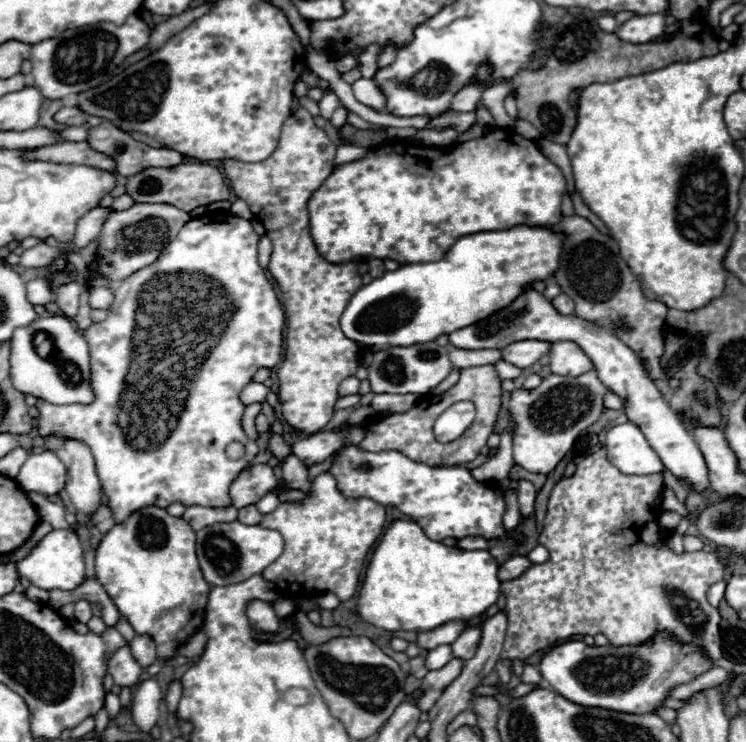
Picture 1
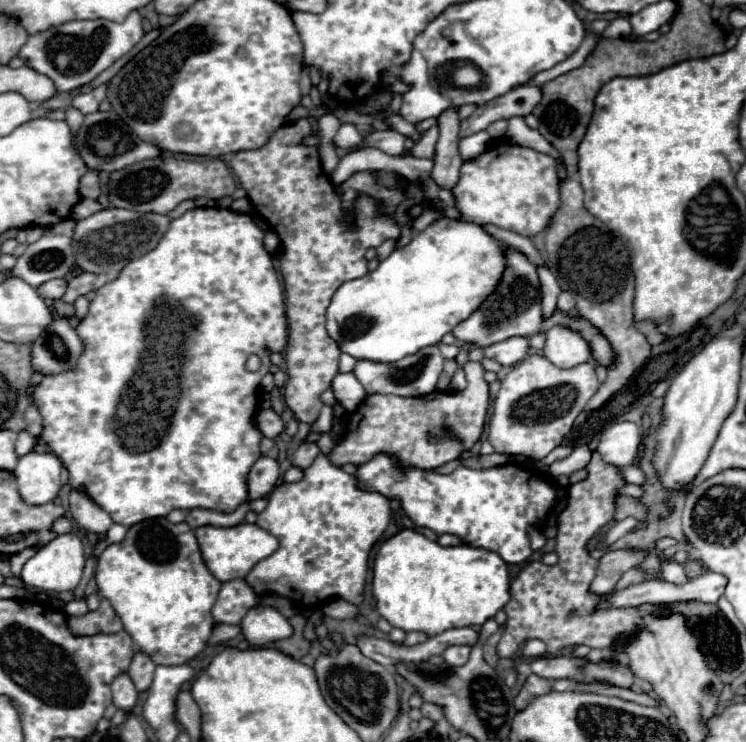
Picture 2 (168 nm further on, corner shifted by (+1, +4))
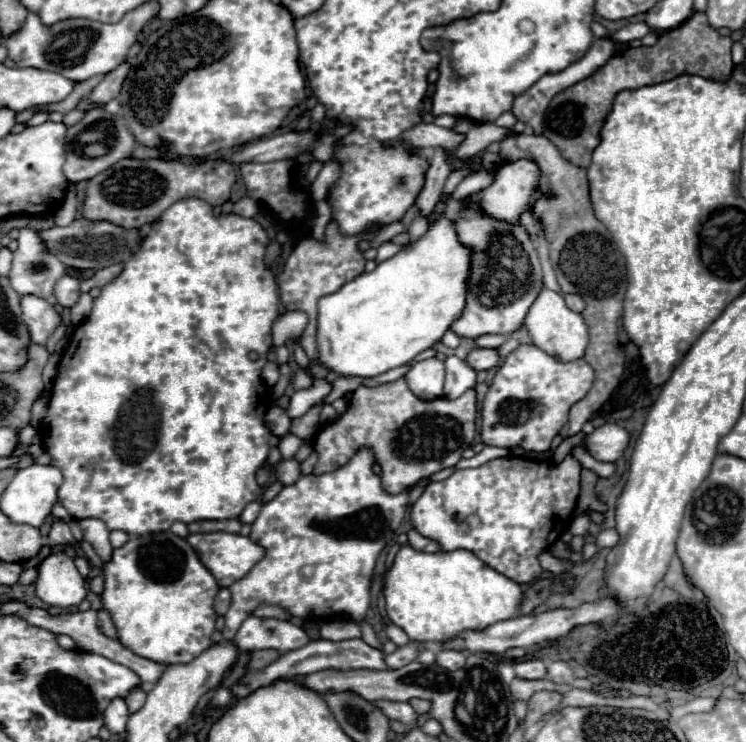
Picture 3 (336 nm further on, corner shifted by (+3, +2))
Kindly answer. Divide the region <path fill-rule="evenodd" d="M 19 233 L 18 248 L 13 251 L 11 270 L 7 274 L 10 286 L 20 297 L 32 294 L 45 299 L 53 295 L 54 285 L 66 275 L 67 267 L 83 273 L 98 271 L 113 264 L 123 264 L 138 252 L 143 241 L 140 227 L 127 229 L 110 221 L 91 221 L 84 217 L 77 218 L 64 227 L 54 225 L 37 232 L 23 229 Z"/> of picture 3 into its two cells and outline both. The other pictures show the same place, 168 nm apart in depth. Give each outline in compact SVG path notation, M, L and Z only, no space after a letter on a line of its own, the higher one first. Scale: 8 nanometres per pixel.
M77 218L68 226L54 225L46 230L37 231L42 238L43 245L47 246L51 254L59 259L67 267L85 271L98 271L113 264L123 264L138 252L141 245L140 227L127 229L114 225L110 221L91 221L87 218Z
M23 229L19 230L19 233L20 235L17 239L18 248L13 251L11 270L7 274L10 286L18 292L20 297L32 294L39 298L48 299L50 295L53 295L53 288L57 280L66 275L67 266L63 265L63 263L55 257L55 254L51 254L51 252L48 251L47 246L43 245L43 240L39 238L37 232Z

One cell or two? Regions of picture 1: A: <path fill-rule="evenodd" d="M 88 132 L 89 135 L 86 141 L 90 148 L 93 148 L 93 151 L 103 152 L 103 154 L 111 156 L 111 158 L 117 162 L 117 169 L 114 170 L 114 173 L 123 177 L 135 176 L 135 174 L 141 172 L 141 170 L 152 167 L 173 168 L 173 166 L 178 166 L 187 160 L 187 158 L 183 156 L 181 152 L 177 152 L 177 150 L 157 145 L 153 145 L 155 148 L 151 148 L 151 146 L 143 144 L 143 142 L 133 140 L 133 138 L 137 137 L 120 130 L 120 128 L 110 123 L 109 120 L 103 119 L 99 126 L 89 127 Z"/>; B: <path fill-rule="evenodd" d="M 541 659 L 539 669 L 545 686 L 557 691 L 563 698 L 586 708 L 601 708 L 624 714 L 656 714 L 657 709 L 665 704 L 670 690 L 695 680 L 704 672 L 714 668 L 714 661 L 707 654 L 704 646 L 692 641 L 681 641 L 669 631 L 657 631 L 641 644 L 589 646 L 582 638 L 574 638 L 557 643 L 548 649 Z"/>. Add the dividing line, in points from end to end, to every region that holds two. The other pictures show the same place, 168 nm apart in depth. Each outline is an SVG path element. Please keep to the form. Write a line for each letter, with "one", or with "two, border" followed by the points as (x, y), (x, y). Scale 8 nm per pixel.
A: one
B: one

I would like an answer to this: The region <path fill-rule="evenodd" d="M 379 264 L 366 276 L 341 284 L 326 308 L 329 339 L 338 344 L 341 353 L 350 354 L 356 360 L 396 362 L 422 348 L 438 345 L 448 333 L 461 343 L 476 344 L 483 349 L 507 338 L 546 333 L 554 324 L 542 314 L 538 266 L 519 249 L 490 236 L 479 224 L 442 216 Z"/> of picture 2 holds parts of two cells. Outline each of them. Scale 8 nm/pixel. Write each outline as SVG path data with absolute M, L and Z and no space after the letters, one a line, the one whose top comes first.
M440 217L425 228L425 230L422 230L422 232L415 233L412 240L406 246L394 249L387 258L380 261L380 265L376 270L373 272L369 271L366 276L348 280L340 285L340 288L336 290L336 293L334 293L330 300L330 304L326 308L326 331L328 332L329 339L334 340L338 344L341 353L350 354L356 360L369 360L372 363L383 364L396 362L406 356L416 354L416 352L427 346L438 345L445 334L452 333L454 327L463 320L466 320L482 304L482 301L485 301L485 297L492 293L493 289L496 289L497 281L500 280L501 273L505 269L505 257L501 253L502 246L502 242L486 233L479 224L463 222L461 218Z
M503 244L501 253L505 257L505 269L497 281L496 289L485 297L485 301L472 314L452 330L461 343L476 344L481 349L512 337L531 337L539 332L546 333L554 322L544 319L541 309L541 289L537 265L519 249Z

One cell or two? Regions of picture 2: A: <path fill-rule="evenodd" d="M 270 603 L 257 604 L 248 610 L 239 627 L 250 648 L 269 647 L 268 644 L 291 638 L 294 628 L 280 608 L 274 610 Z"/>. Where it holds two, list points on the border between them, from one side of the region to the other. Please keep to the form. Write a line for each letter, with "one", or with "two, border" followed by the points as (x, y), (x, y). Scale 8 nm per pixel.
A: one

